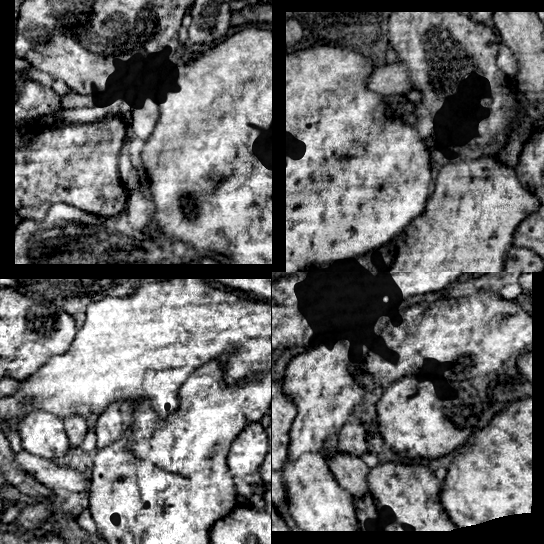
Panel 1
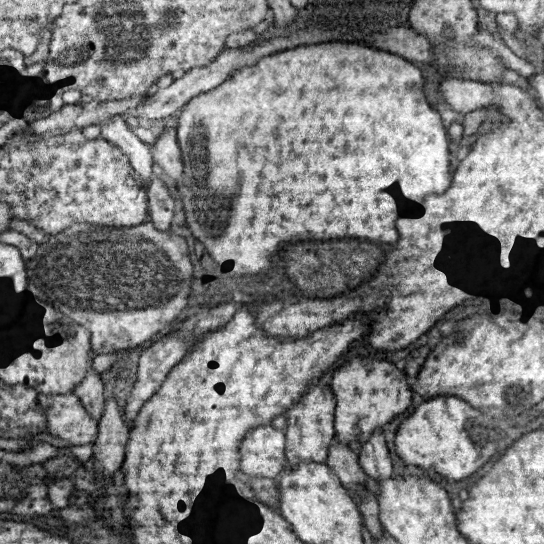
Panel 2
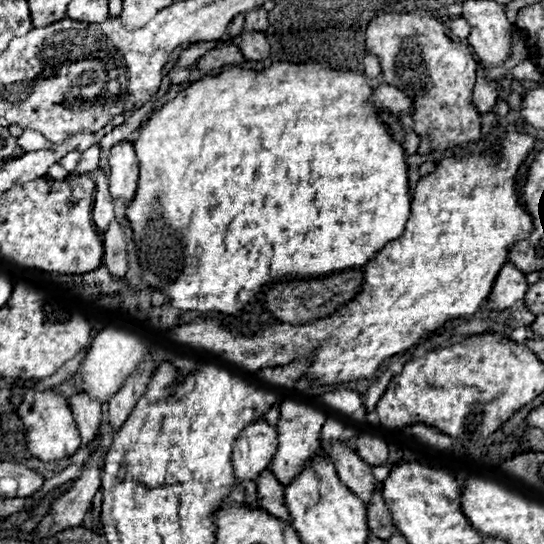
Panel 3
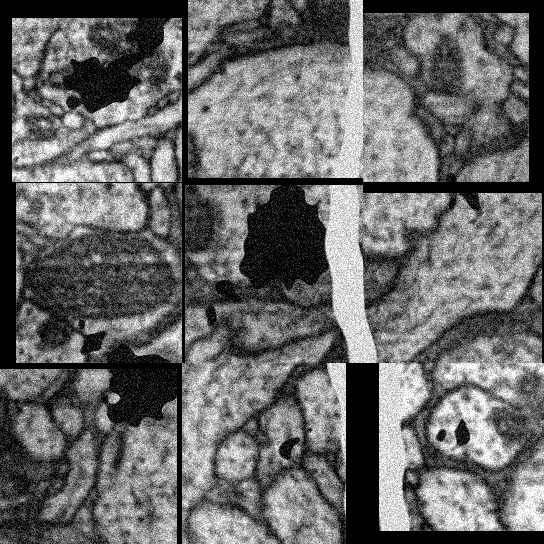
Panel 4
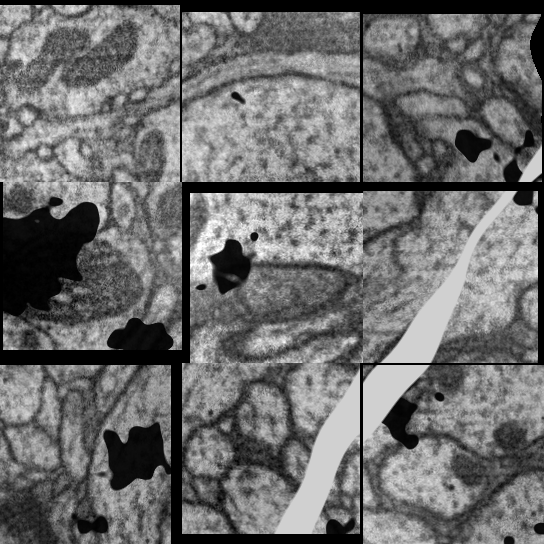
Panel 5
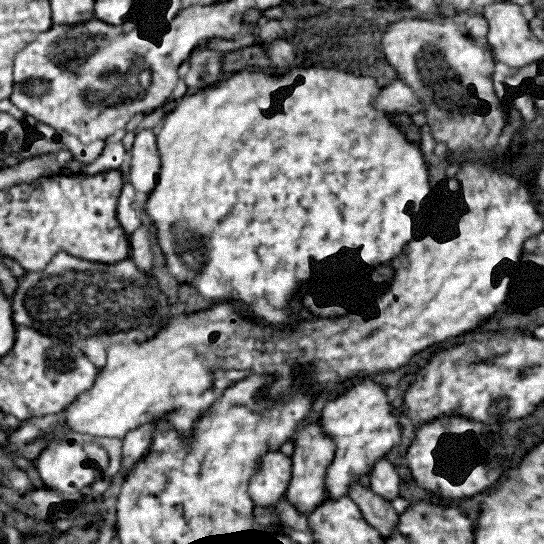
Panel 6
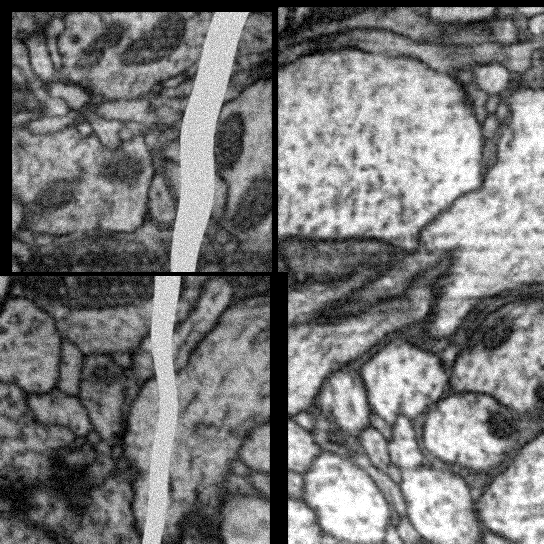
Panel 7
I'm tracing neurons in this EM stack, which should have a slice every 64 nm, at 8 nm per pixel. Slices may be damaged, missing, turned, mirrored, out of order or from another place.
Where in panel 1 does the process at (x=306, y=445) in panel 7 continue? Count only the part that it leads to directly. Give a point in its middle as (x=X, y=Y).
(x=248, y=453)

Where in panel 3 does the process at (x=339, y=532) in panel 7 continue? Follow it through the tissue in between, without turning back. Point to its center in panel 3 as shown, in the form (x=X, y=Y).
(x=328, y=517)

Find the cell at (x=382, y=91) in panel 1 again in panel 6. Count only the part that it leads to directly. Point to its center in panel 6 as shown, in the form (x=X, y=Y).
(x=398, y=98)

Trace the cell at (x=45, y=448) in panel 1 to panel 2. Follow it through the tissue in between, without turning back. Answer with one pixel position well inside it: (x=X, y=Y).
(x=68, y=420)

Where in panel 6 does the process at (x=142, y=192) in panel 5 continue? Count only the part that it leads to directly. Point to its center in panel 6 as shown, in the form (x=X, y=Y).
(x=145, y=171)

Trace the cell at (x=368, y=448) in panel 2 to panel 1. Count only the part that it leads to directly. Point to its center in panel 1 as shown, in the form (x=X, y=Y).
(x=352, y=439)

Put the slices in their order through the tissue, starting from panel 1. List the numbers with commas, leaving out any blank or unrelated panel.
1, 6, 3, 4, 2, 5, 7

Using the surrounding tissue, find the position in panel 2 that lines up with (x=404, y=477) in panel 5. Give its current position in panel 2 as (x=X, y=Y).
(x=416, y=436)

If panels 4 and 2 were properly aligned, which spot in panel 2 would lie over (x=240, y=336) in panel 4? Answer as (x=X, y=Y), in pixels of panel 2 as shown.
(x=257, y=332)

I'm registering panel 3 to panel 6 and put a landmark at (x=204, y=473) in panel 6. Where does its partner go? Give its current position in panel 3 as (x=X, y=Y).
(x=188, y=450)

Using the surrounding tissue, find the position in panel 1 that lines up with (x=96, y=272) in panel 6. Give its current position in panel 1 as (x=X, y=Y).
(x=95, y=219)

